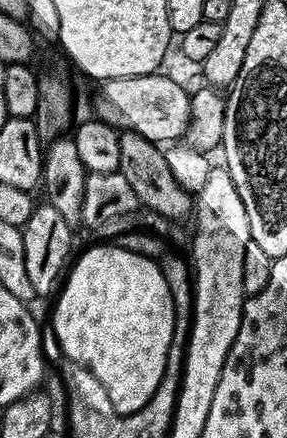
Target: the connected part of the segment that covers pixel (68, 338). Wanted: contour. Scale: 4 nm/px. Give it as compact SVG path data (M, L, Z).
M91 246L79 259L74 259L73 265L70 267L69 273L66 275L65 281L62 283L61 289L58 291L59 299L55 302L55 315L51 318L51 326L55 329L55 338L59 341L59 346L63 349L63 354L67 358L72 358L80 367L91 371L93 376L101 382L105 391L109 394L113 408L121 414L132 414L141 408L145 408L145 404L149 404L151 397L157 392L157 388L161 384L161 376L165 372L165 364L167 358L173 352L171 341L173 340L173 328L175 327L175 305L173 304L173 296L169 292L169 284L165 280L165 276L161 272L158 261L153 257L146 258L143 254L138 254L135 250L126 250L123 246Z

